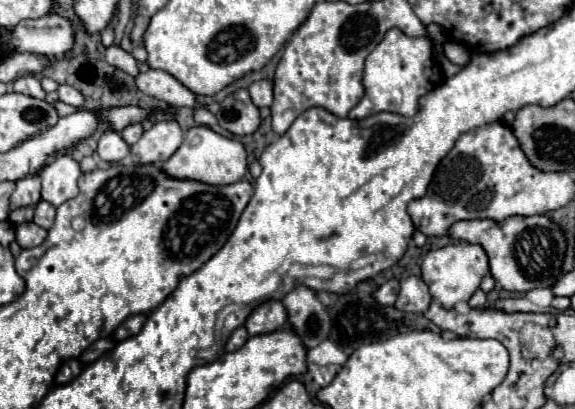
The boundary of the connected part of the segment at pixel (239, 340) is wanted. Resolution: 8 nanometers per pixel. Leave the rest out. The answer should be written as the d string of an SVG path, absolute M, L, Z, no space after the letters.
M244 326L236 328L236 330L230 334L228 342L226 342L226 352L234 352L234 350L238 350L240 346L244 346L246 340L248 340L248 332L246 332L246 328L244 328Z

